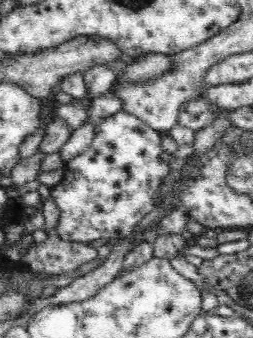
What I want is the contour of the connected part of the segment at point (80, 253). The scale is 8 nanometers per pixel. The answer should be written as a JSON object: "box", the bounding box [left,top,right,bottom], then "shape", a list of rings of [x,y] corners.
{"box":[21,196,98,275],"shape":[[[51,196],[44,206],[44,232],[46,240],[40,244],[32,244],[21,262],[34,273],[48,275],[64,274],[80,268],[80,265],[97,258],[98,250],[88,243],[63,240],[56,231],[60,210]]]}

